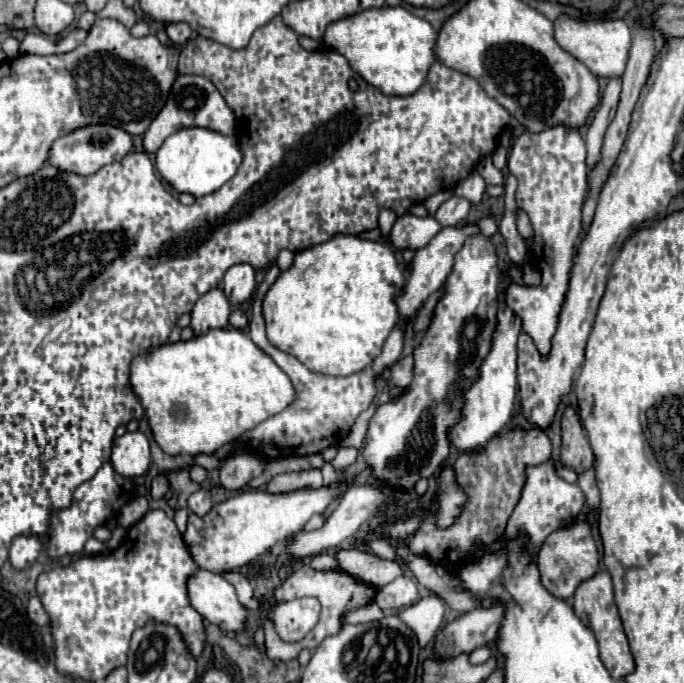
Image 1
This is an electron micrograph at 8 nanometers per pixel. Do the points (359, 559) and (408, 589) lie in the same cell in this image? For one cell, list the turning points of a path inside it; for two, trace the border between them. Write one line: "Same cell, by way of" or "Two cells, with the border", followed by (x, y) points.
Two cells, with the border (377, 589), (386, 586), (386, 584), (389, 584), (392, 580), (406, 572)

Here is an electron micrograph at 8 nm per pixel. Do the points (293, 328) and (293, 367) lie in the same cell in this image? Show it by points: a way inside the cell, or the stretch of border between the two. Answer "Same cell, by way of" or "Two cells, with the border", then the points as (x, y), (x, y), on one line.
Two cells, with the border (263, 303), (262, 308), (266, 321), (268, 340), (273, 345), (276, 345), (276, 348), (298, 358), (308, 370), (332, 376)

